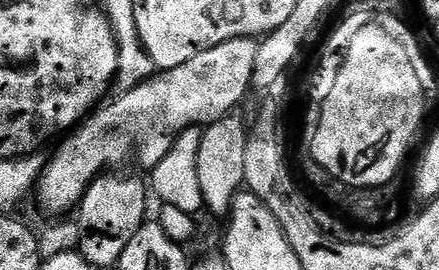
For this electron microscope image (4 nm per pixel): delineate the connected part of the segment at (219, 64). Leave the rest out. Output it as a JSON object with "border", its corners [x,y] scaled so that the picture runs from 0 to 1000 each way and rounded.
{"border":[[[579,137],[522,144],[476,189],[458,189],[458,204],[431,219],[431,233],[412,233],[412,248],[355,267],[335,296],[280,337],[264,374],[246,370],[232,396],[219,400],[205,433],[144,515],[148,522],[128,559],[125,585],[100,607],[84,689],[91,767],[107,789],[134,789],[125,796],[159,793],[153,785],[159,774],[164,785],[178,763],[198,696],[237,633],[262,633],[280,619],[296,589],[298,563],[308,563],[308,581],[328,611],[328,630],[342,633],[358,619],[358,604],[367,604],[367,589],[376,589],[376,574],[385,574],[385,544],[394,544],[394,530],[419,485],[469,470],[542,407],[535,400],[551,381],[563,330],[574,326],[576,233],[585,233],[588,185],[590,152]]]}

